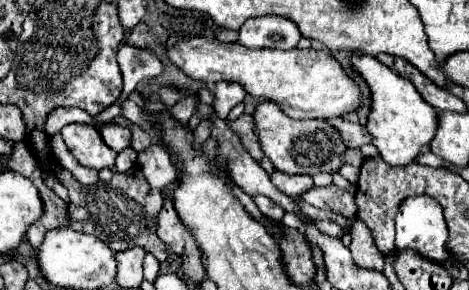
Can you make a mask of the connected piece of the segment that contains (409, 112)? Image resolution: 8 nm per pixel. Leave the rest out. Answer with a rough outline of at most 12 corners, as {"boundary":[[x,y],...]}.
{"boundary":[[354,53],[372,103],[366,131],[388,165],[430,145],[436,109],[376,57]]}

